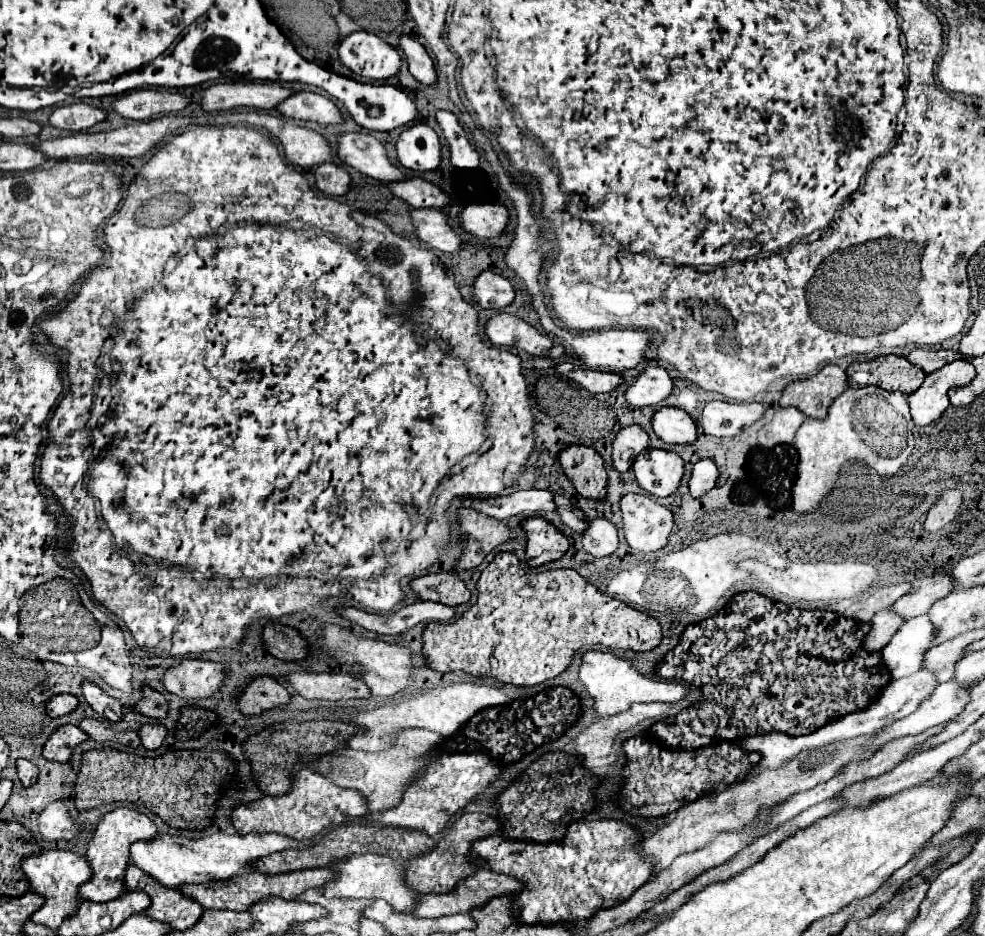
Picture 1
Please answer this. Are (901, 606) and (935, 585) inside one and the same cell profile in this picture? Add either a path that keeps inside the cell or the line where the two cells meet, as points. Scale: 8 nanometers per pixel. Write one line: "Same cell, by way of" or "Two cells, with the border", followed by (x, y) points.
Same cell, by way of (921, 595)

